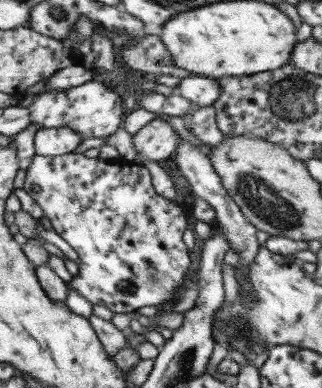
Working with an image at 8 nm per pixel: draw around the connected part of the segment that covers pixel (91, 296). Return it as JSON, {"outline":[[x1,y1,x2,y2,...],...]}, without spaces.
{"outline":[[66,153,63,155,46,156,36,154,31,164,27,167,27,179,24,189,40,206,43,208,45,217,50,219,55,232,61,236,78,254,80,258,80,274,74,276,67,282,66,287,79,293,80,296,86,298,92,307,96,304,105,306,113,313,128,314,128,312,136,312,138,308,144,306,160,306,166,302,175,302,179,291,184,286,184,278,192,266,192,258,190,258,190,250,184,244,184,230,188,229,193,223,193,218,185,207,182,207,172,200,163,198,154,190,153,175,145,164,140,162,126,162,120,159,116,161,102,160,99,157,88,157,85,153]]}

